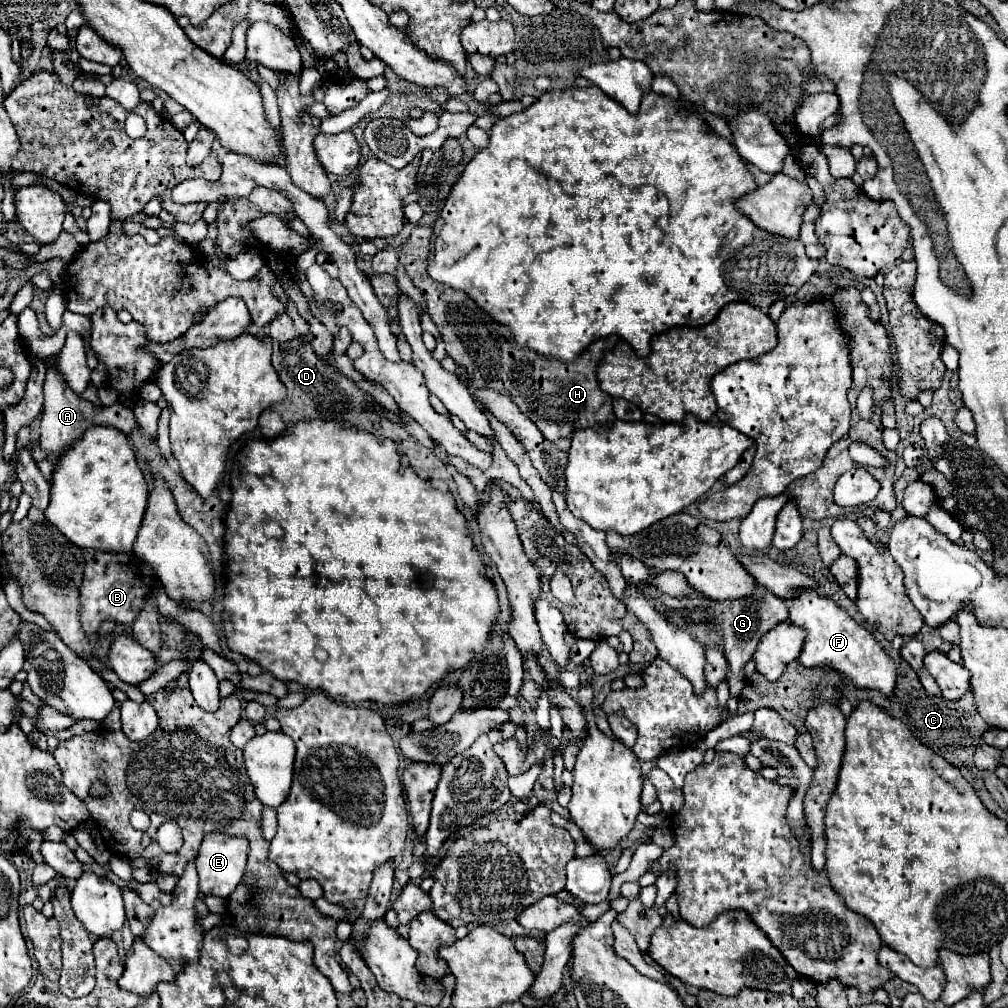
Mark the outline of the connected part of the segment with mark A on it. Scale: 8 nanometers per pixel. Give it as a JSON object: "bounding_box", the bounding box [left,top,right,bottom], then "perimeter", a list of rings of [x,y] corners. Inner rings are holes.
{"bounding_box":[40,357,136,457],"perimeter":[[[48,357],[46,361],[48,361],[48,371],[46,371],[46,383],[44,383],[44,413],[42,413],[42,423],[40,423],[40,429],[42,429],[40,449],[48,457],[60,457],[64,451],[72,449],[76,441],[80,439],[80,435],[92,425],[114,425],[116,429],[124,433],[130,433],[136,427],[136,419],[130,407],[124,407],[122,403],[120,405],[114,403],[110,407],[92,405],[90,401],[70,391],[70,387],[60,377],[60,373],[56,373],[56,369],[50,365],[52,357]]]}

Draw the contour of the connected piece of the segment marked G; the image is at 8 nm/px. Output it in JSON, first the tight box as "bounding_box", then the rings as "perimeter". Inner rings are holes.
{"bounding_box":[710,589,788,699],"perimeter":[[[758,589],[752,597],[748,599],[740,599],[740,601],[734,601],[734,603],[714,603],[712,605],[712,611],[714,611],[714,623],[710,627],[714,627],[716,631],[720,631],[724,635],[724,651],[726,651],[726,659],[730,663],[730,695],[734,699],[740,697],[740,691],[744,687],[744,681],[746,681],[746,675],[740,673],[744,669],[744,665],[752,659],[752,653],[756,651],[758,643],[760,643],[760,637],[764,633],[768,633],[774,625],[782,623],[788,619],[788,607],[786,607],[786,601],[780,599],[780,597],[774,597],[774,593],[770,593],[768,589]]]}

